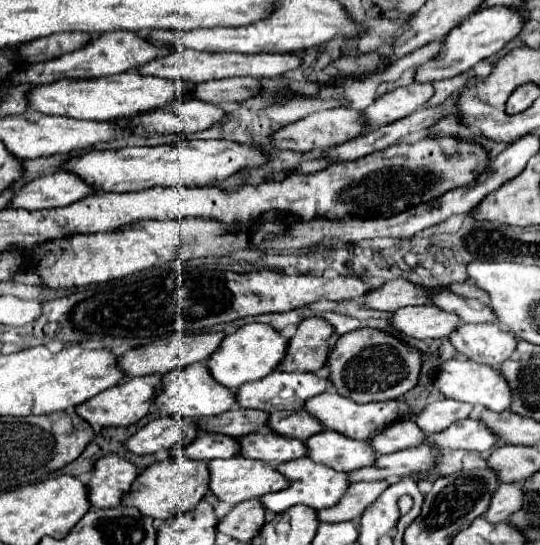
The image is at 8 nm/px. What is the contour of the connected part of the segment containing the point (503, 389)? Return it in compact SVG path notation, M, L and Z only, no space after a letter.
M466 357L446 361L442 365L442 369L438 371L434 385L446 397L452 397L452 399L458 399L458 401L466 401L466 403L472 403L472 405L478 403L478 405L484 405L490 411L496 411L496 413L510 409L512 389L508 385L508 381L500 375L500 371L492 369L492 367L486 367L486 365L478 365L478 363L474 363L474 361L466 359Z

